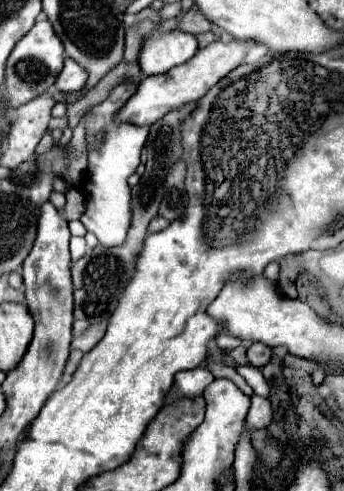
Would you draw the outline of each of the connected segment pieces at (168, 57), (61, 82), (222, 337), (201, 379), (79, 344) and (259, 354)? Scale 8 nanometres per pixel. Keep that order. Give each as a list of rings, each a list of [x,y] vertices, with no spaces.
[[[153,32],[139,54],[139,64],[145,76],[165,74],[177,64],[193,58],[197,52],[197,40],[193,34],[187,32]]]
[[[65,60],[65,68],[61,70],[61,74],[55,80],[55,88],[61,92],[75,92],[81,90],[85,84],[85,70],[81,70],[81,66],[77,66],[77,62],[73,60]]]
[[[223,332],[223,334],[219,334],[219,336],[215,338],[215,344],[217,344],[219,348],[231,350],[231,348],[237,348],[237,346],[241,346],[241,344],[243,344],[243,340],[241,340],[241,338],[235,338],[235,336],[227,334],[227,332]]]
[[[193,368],[193,370],[183,370],[175,376],[175,384],[167,396],[167,404],[175,402],[177,398],[183,396],[197,396],[213,382],[213,374],[207,368]]]
[[[101,322],[101,324],[91,324],[81,336],[75,336],[73,338],[73,348],[79,348],[83,352],[89,352],[103,336],[105,336],[105,328],[107,328],[107,322]]]
[[[253,342],[249,348],[247,348],[247,358],[249,358],[249,364],[261,368],[269,362],[271,358],[271,348],[267,344],[261,344],[261,342]]]

